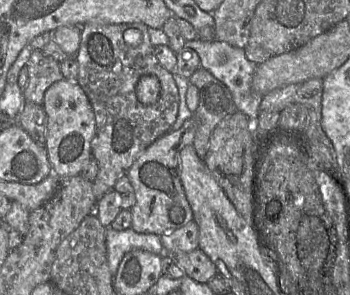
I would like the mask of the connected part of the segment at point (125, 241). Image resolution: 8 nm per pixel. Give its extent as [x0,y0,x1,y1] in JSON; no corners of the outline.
[107,228,164,278]

